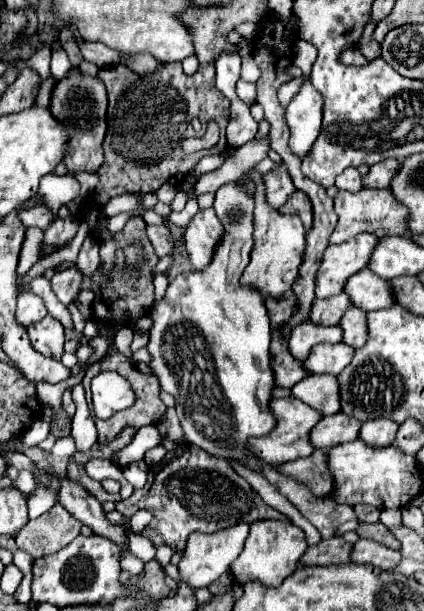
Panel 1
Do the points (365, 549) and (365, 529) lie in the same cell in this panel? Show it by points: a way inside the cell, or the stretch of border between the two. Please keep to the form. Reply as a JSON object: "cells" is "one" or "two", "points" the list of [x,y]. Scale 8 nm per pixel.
{"cells":"two","points":[[360,539],[373,540],[377,543],[384,544],[384,546],[387,546],[388,548],[400,549]]}

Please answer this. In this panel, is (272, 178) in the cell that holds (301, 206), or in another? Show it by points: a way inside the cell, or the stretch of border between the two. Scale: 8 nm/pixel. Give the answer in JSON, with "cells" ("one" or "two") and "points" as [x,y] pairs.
{"cells":"two","points":[[279,210],[281,207],[284,207],[284,204],[288,203],[288,200],[292,197],[292,194],[294,192],[297,192],[297,190]]}

